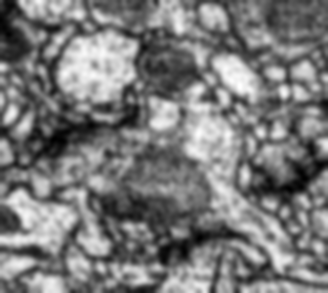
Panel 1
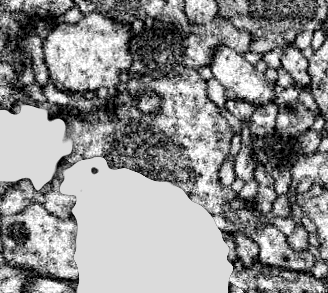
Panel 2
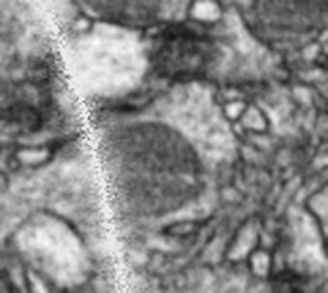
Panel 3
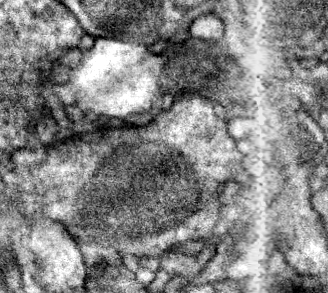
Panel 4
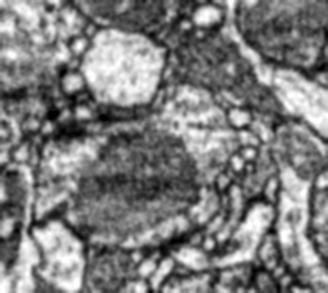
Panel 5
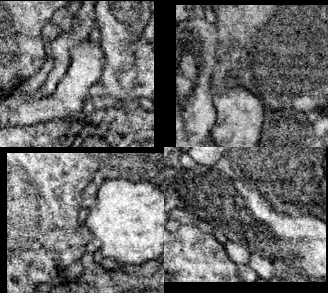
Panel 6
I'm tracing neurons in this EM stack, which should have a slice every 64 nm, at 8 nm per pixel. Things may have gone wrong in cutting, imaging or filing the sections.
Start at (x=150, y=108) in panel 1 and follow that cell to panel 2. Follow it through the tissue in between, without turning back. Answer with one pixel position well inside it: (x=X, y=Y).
(x=147, y=103)

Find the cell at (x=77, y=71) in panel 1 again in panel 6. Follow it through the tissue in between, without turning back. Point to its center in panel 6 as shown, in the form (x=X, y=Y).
(x=133, y=221)

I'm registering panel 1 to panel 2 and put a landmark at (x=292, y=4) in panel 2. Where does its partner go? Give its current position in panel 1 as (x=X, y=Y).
(x=306, y=17)

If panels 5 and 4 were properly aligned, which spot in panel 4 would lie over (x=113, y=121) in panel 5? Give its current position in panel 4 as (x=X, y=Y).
(x=112, y=131)

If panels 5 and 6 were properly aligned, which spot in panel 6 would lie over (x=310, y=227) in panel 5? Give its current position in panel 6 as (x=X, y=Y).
(x=135, y=81)

